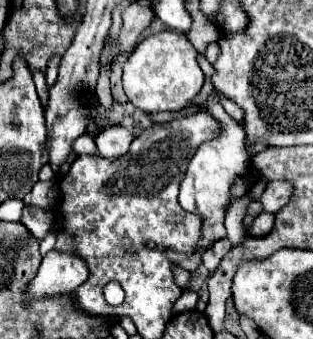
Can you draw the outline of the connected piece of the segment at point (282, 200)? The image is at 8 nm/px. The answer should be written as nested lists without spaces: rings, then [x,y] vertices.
[[[279,179],[267,185],[265,193],[261,195],[261,203],[263,203],[263,211],[267,213],[277,213],[281,207],[285,207],[285,203],[289,203],[293,195],[293,183]]]

